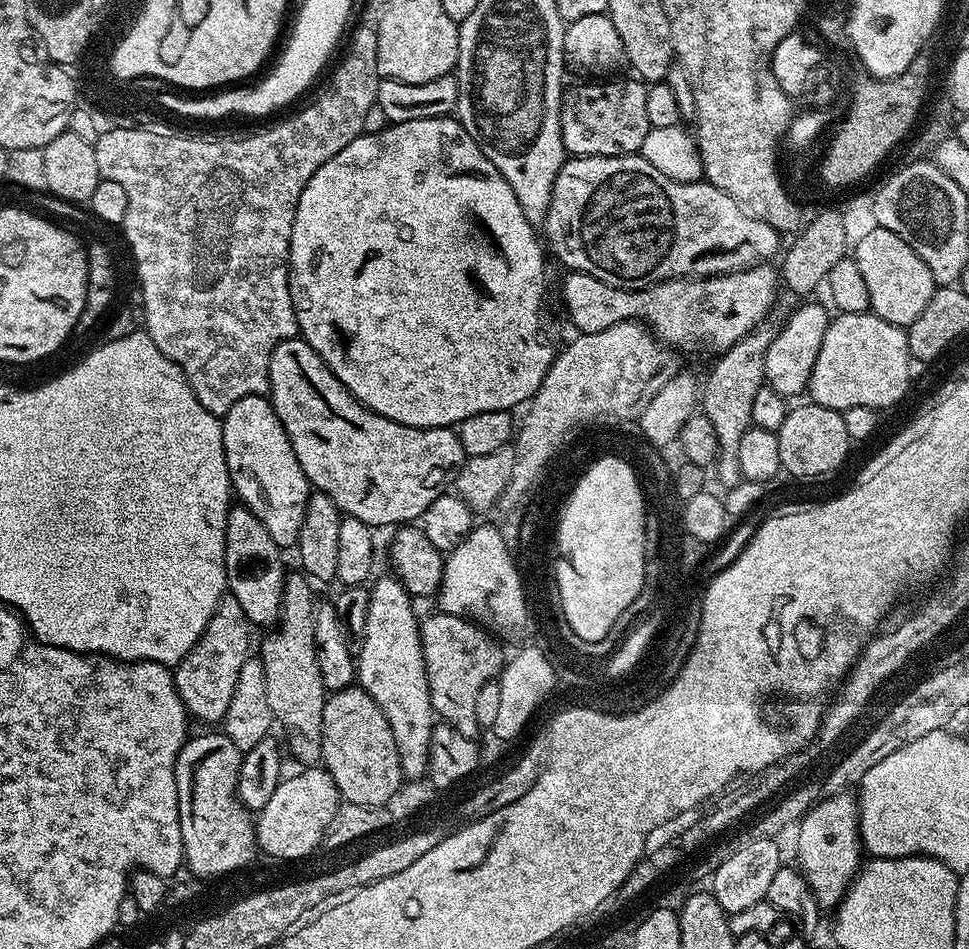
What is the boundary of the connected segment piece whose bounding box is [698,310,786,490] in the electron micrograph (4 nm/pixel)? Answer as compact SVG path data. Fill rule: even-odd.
M780 310L769 312L768 317L750 334L746 334L734 346L715 357L716 365L708 372L704 386L698 392L698 408L703 416L710 418L710 426L714 426L714 434L718 438L718 454L714 471L716 480L724 490L738 487L742 483L738 458L742 438L748 429L753 427L750 409L754 407L754 397L758 390L765 387L764 367L766 366L766 350L770 350L770 342L780 333L786 316Z

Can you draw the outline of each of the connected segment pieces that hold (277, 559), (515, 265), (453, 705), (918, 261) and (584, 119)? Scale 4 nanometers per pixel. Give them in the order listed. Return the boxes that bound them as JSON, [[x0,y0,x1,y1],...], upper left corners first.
[[224,506,286,626],[288,116,554,428],[420,610,506,737],[854,226,938,326],[560,78,649,157]]

